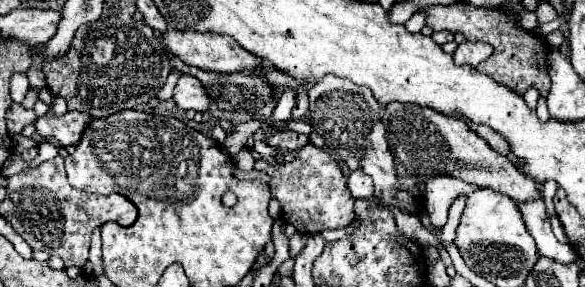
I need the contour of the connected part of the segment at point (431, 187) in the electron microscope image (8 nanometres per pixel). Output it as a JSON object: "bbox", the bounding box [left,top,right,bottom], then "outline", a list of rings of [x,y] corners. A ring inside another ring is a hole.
{"bbox":[424,176,476,228],"outline":[[[430,176],[426,180],[426,200],[424,208],[428,210],[430,224],[442,228],[446,224],[448,208],[458,194],[472,194],[476,188],[454,178],[454,176]]]}

